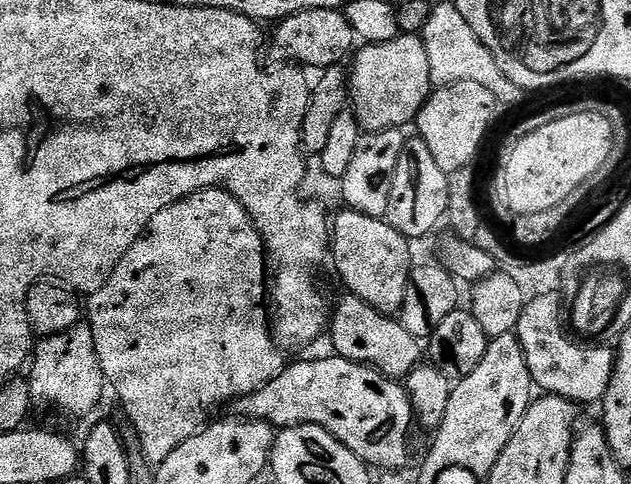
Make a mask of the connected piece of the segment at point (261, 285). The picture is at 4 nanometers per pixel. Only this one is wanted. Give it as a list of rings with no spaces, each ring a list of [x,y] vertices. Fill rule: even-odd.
[[[196,190],[191,196],[181,198],[163,208],[163,212],[159,212],[159,216],[151,220],[151,224],[142,232],[139,240],[135,240],[135,244],[127,248],[127,256],[123,256],[123,260],[115,264],[115,272],[111,272],[104,288],[92,291],[88,297],[87,325],[93,329],[99,364],[105,371],[105,381],[111,387],[112,393],[113,390],[117,393],[117,398],[132,423],[132,431],[136,432],[146,458],[152,464],[160,464],[167,460],[167,456],[171,456],[171,452],[175,452],[175,448],[179,448],[183,440],[195,436],[198,430],[202,429],[206,421],[205,410],[219,405],[220,402],[232,403],[246,394],[254,394],[256,390],[275,380],[275,376],[279,376],[279,372],[287,365],[286,351],[273,337],[271,314],[267,309],[265,245],[243,204],[239,204],[239,200],[235,200],[235,196],[231,196],[231,192],[226,190]]]

